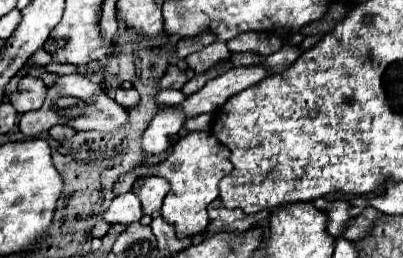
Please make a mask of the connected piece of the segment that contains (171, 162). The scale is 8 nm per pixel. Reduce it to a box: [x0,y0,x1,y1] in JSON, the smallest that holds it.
[136,132,232,238]

